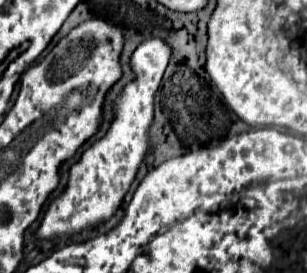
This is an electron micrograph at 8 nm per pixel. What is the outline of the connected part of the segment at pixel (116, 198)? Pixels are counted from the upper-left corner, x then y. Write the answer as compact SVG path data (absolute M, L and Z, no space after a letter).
M149 39L137 47L131 57L131 69L135 71L137 79L129 83L119 95L115 105L115 121L107 131L107 137L87 149L81 159L71 167L69 187L59 199L49 201L41 219L41 227L34 231L36 239L44 240L47 237L79 233L83 227L107 221L119 209L145 157L147 131L153 121L153 97L159 89L161 77L169 65L171 55L173 47L163 39Z

